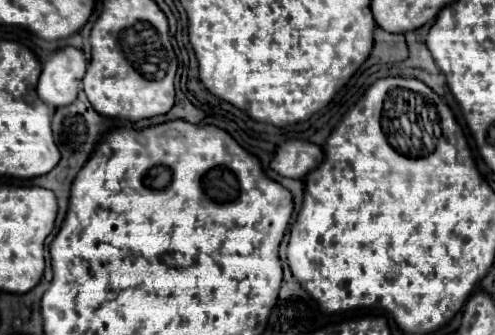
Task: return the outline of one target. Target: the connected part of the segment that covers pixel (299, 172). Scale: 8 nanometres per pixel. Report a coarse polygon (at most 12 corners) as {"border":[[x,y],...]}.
{"border":[[293,139],[277,149],[271,169],[303,179],[323,161],[319,145]]}

